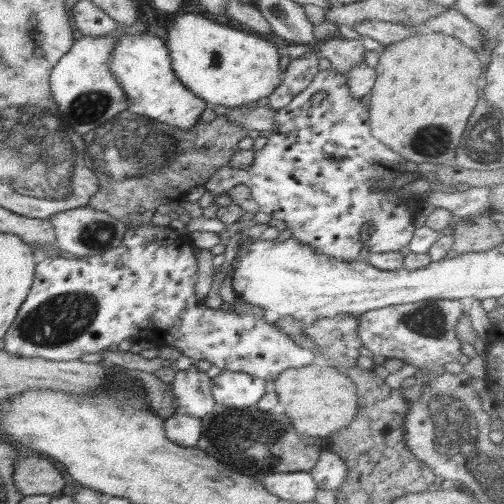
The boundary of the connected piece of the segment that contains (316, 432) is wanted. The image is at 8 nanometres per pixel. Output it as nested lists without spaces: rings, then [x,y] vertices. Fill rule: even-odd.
[[[314,362],[300,368],[288,368],[282,374],[278,374],[272,383],[278,393],[280,410],[290,417],[290,422],[301,435],[328,437],[335,430],[352,423],[358,414],[357,386],[344,372],[330,364]]]

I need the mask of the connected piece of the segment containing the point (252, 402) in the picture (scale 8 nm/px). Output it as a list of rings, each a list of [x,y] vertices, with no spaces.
[[[222,371],[212,379],[212,396],[218,404],[228,407],[255,406],[267,391],[267,381],[244,372]]]

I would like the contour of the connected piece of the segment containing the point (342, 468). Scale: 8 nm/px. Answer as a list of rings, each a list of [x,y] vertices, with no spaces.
[[[322,450],[319,462],[309,471],[312,478],[316,481],[319,488],[338,492],[340,486],[346,480],[348,472],[348,463],[346,463],[338,454]]]

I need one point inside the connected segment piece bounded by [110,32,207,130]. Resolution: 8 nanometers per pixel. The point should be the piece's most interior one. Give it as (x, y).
(141, 64)

